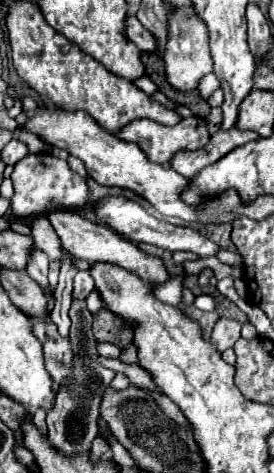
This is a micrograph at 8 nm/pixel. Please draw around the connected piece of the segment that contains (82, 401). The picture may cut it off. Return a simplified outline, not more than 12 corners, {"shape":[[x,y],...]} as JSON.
{"shape":[[73,300],[75,384],[47,414],[59,454],[85,454],[115,372],[99,366],[91,312]]}

